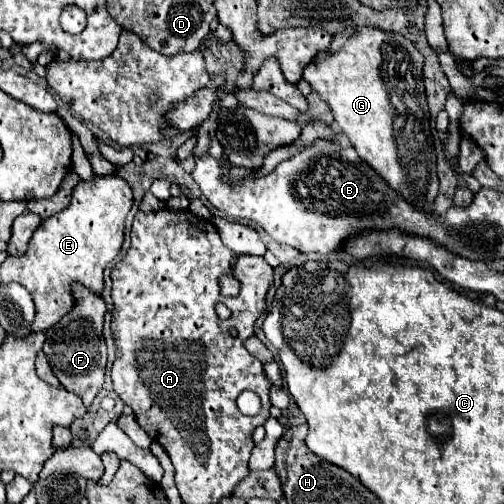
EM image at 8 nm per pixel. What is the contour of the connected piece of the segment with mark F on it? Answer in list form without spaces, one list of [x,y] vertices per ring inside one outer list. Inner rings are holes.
[[[73,282],[73,298],[73,310],[69,310],[69,314],[65,314],[61,322],[45,330],[47,340],[43,352],[61,386],[65,386],[69,392],[75,392],[85,406],[91,406],[93,398],[103,386],[103,374],[107,364],[107,346],[103,338],[105,302],[99,294],[93,294],[91,290],[85,290],[85,286],[79,286],[79,282]]]

